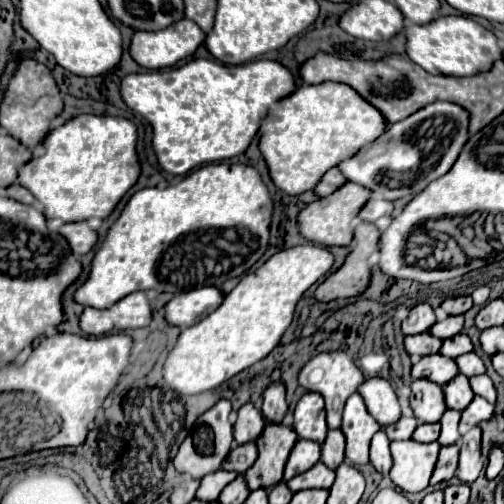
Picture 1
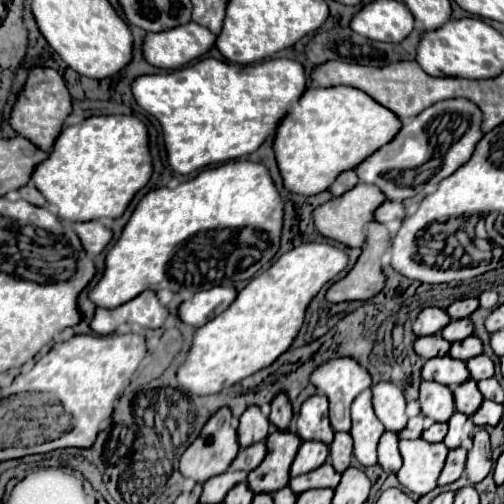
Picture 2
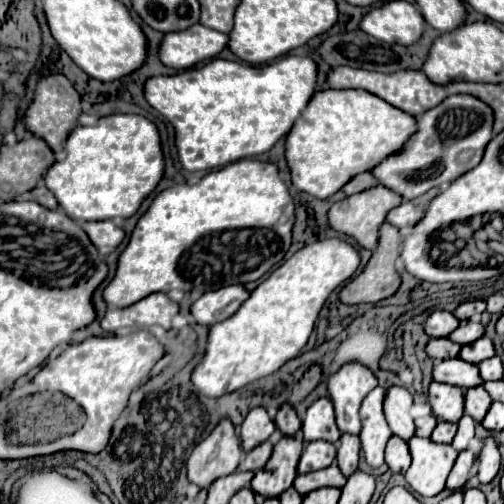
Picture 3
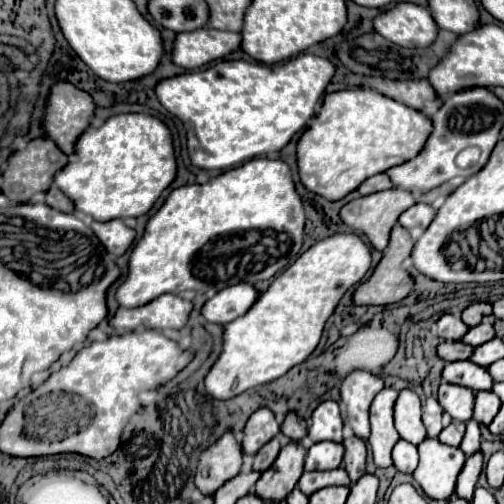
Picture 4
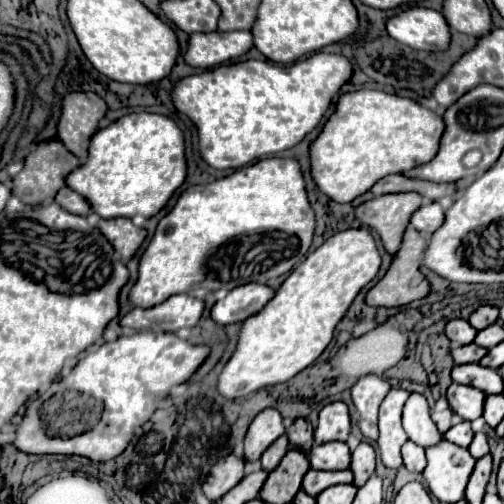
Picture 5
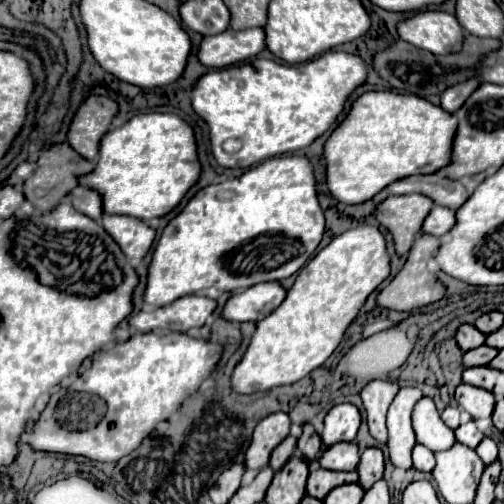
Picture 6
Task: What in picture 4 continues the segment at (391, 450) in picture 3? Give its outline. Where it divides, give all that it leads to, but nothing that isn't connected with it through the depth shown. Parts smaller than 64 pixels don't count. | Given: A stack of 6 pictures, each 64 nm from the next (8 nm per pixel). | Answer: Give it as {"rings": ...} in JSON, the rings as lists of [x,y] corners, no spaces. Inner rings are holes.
{"rings":[[[398,440],[396,448],[392,448],[392,460],[394,460],[394,468],[398,472],[412,472],[418,464],[416,446],[406,440]]]}

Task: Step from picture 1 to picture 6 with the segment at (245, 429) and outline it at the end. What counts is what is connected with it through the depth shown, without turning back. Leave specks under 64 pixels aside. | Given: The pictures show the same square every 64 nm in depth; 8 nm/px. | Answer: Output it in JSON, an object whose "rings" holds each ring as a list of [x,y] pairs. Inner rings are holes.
{"rings":[[[274,412],[264,416],[252,432],[252,440],[246,450],[246,468],[260,470],[262,466],[266,466],[270,452],[288,436],[288,430],[290,430],[288,414]]]}

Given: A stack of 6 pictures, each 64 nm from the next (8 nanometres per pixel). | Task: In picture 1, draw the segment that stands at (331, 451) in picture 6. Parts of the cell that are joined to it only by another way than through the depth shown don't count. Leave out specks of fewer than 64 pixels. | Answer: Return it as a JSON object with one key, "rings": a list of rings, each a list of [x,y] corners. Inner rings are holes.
{"rings":[[[296,440],[290,456],[288,456],[288,464],[284,466],[284,482],[288,482],[290,478],[294,478],[296,474],[306,472],[308,468],[312,468],[320,458],[320,446],[312,440]]]}

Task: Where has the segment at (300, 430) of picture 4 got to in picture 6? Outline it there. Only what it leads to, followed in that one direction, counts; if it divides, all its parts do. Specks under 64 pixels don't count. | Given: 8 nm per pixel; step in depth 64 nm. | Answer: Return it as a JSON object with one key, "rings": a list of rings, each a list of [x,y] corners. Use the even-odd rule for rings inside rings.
{"rings":[[[304,424],[302,426],[302,434],[298,436],[298,452],[306,458],[306,460],[312,460],[320,450],[322,450],[322,442],[320,442],[320,436],[318,432],[314,430],[312,424]]]}

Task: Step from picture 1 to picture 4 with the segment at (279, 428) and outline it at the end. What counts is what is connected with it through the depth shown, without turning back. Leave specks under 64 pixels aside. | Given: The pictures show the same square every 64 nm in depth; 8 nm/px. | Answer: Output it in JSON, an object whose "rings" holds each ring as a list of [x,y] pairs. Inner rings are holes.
{"rings":[[[288,442],[280,448],[280,456],[276,464],[260,474],[256,482],[256,496],[262,500],[284,500],[286,494],[296,486],[298,478],[302,476],[306,448],[300,442]]]}

